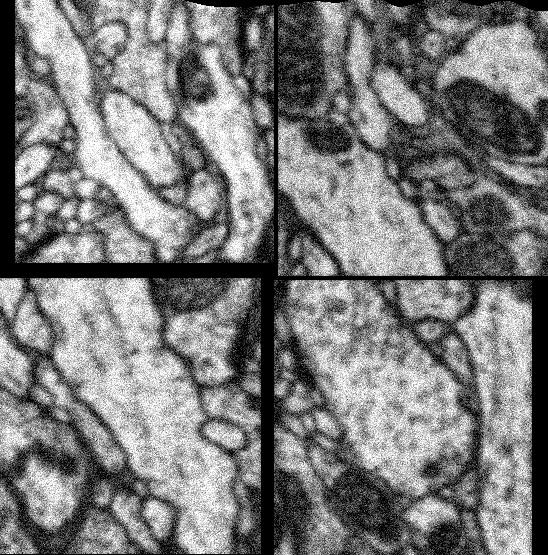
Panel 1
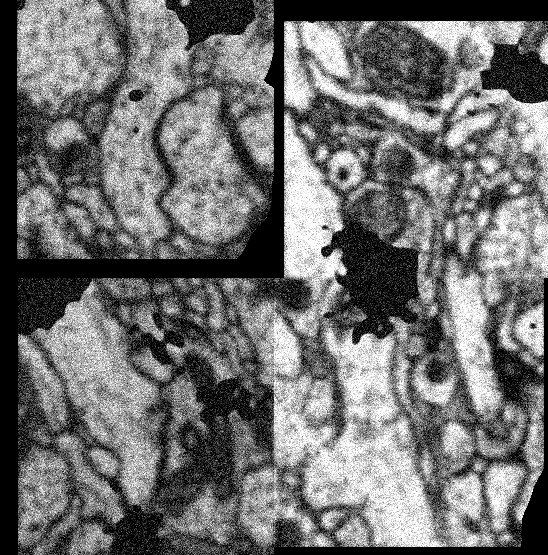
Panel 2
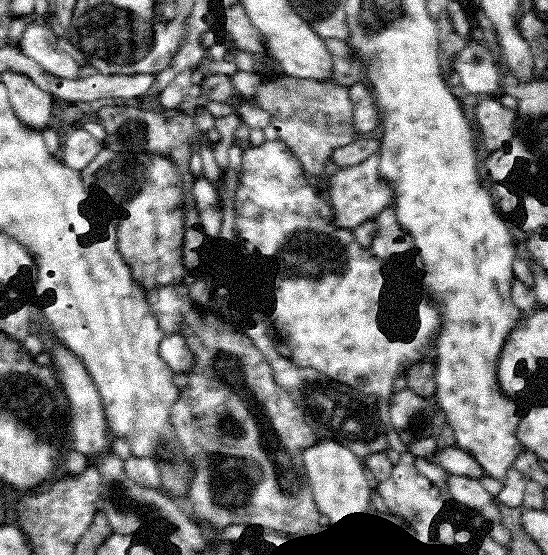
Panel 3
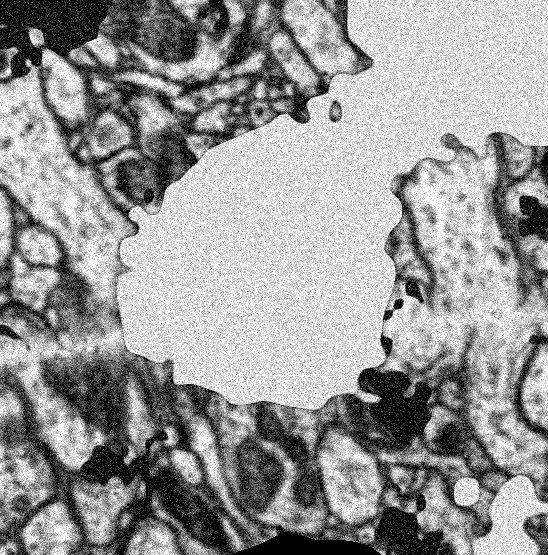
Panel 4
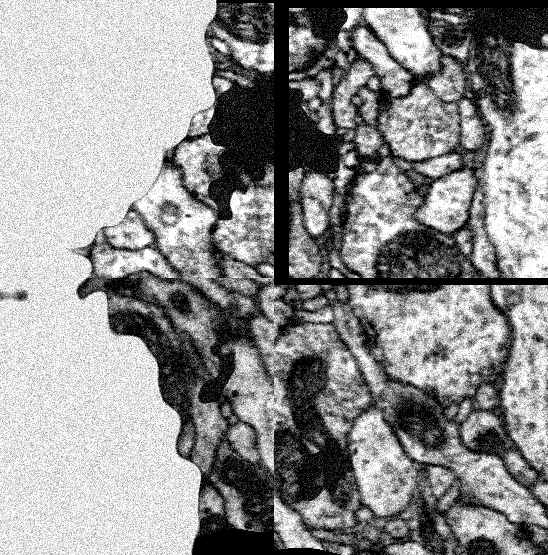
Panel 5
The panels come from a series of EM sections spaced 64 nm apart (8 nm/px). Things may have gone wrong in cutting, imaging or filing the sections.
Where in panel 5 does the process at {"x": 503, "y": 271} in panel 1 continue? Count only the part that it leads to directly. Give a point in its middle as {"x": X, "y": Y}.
{"x": 250, "y": 222}

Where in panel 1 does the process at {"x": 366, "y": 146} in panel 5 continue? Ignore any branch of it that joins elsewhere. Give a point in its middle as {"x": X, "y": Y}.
{"x": 89, "y": 211}

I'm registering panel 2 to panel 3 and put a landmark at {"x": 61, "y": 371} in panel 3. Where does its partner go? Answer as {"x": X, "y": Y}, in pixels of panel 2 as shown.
{"x": 23, "y": 353}

